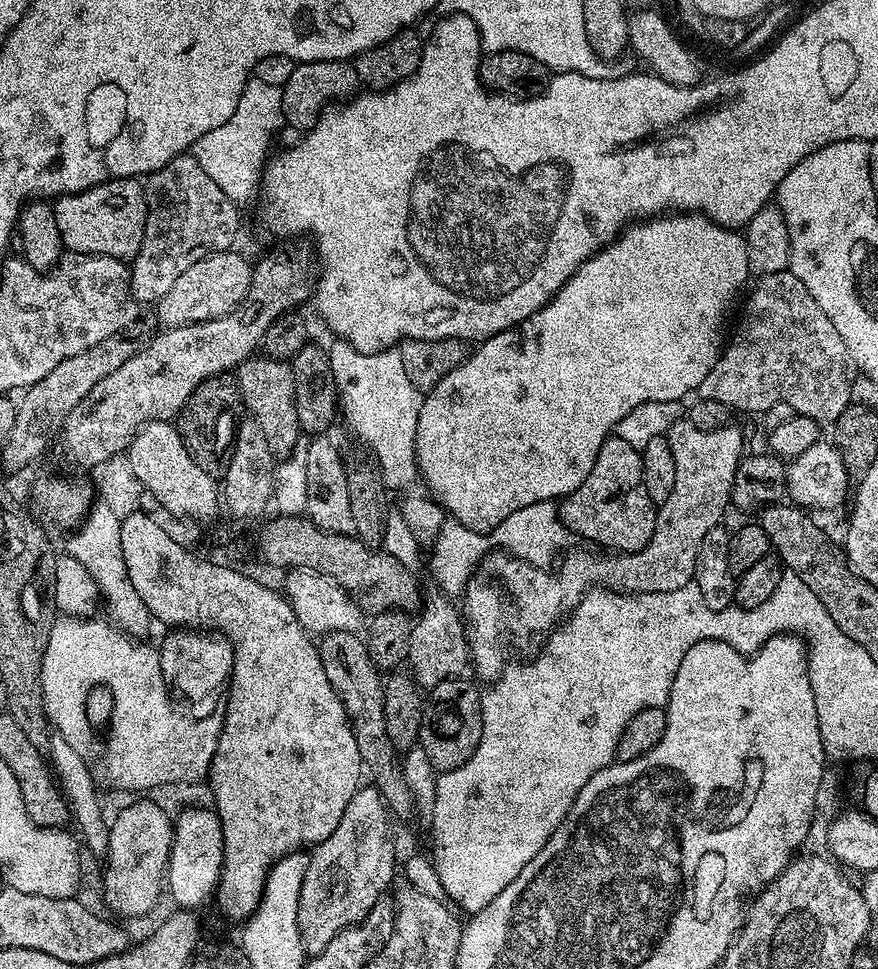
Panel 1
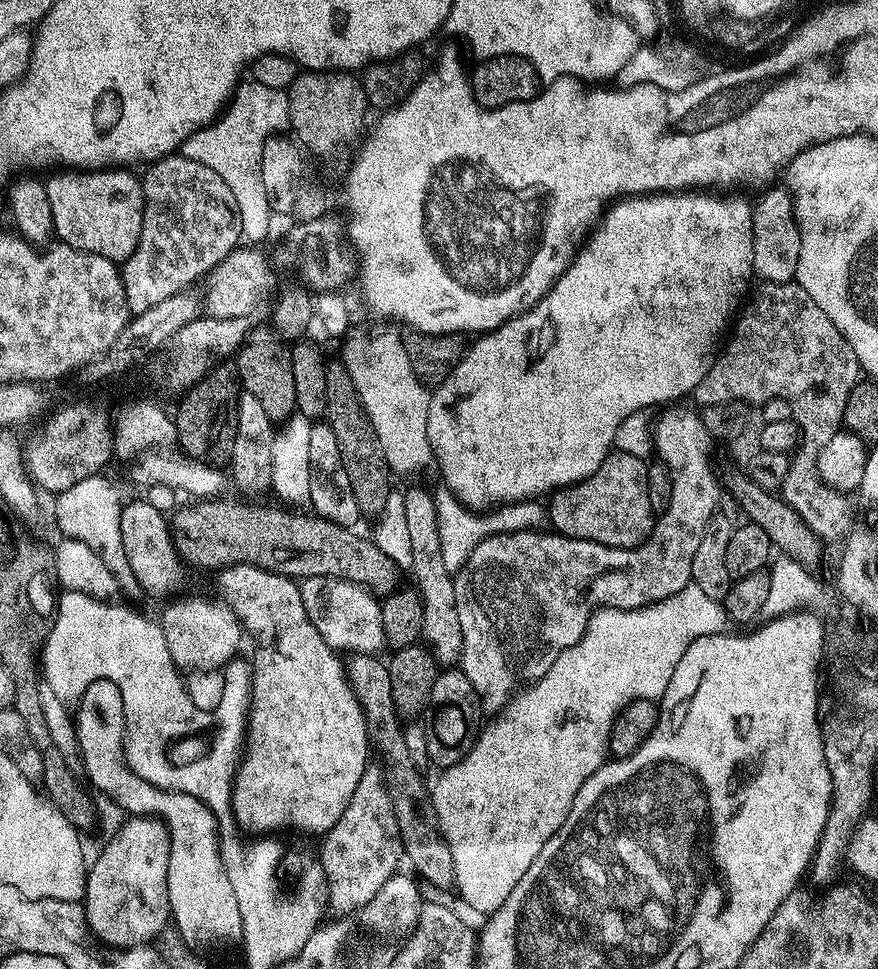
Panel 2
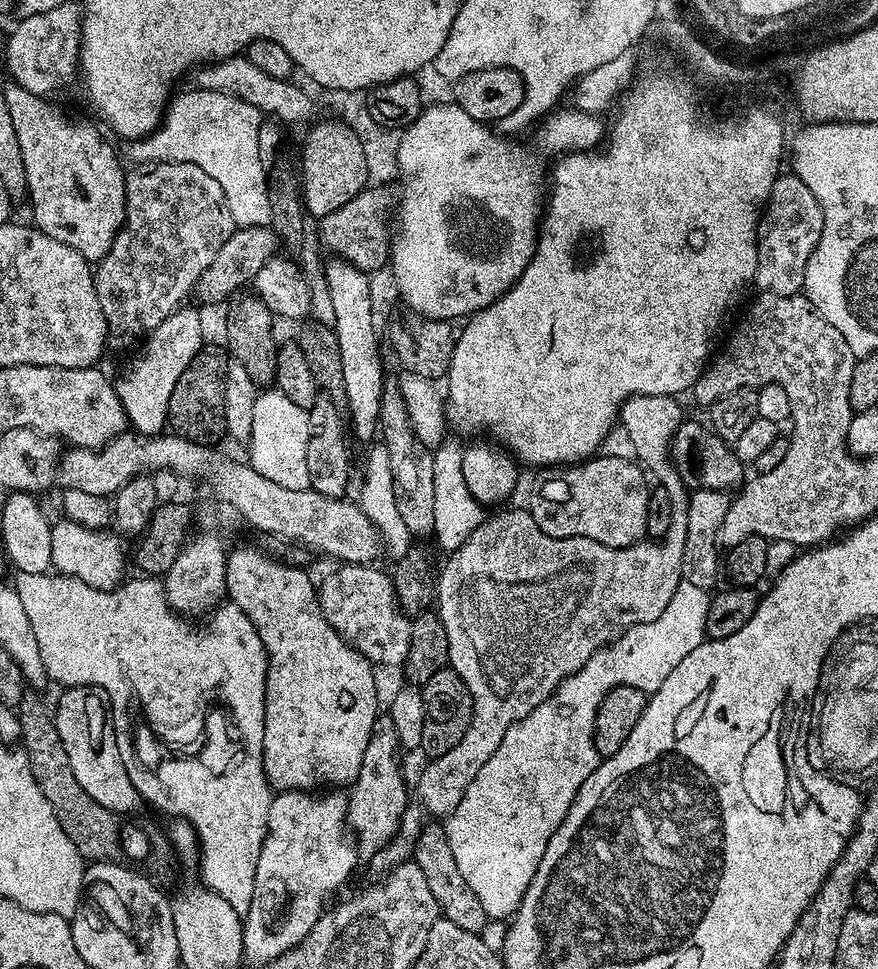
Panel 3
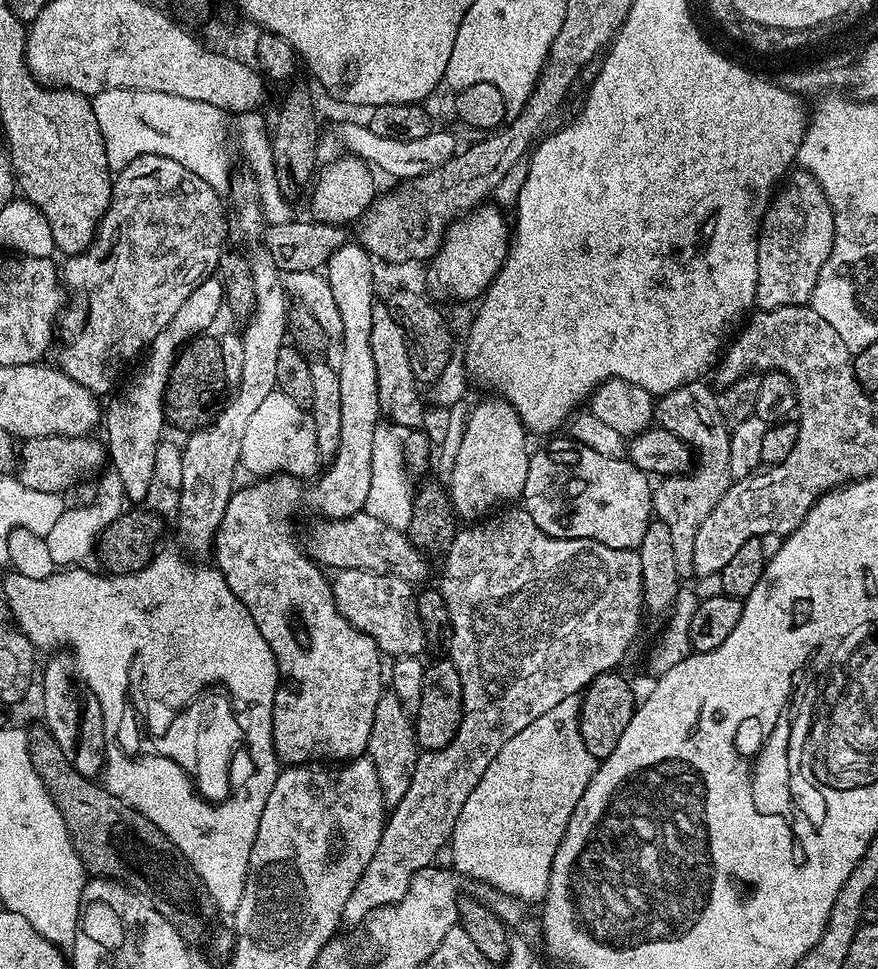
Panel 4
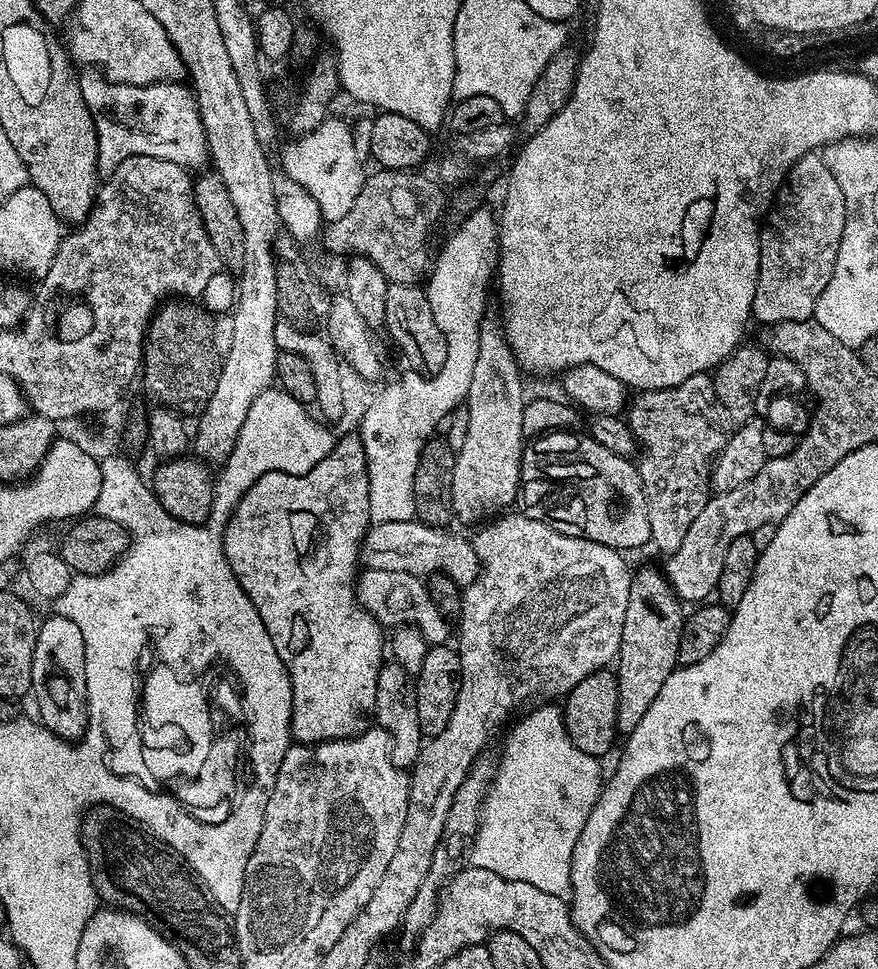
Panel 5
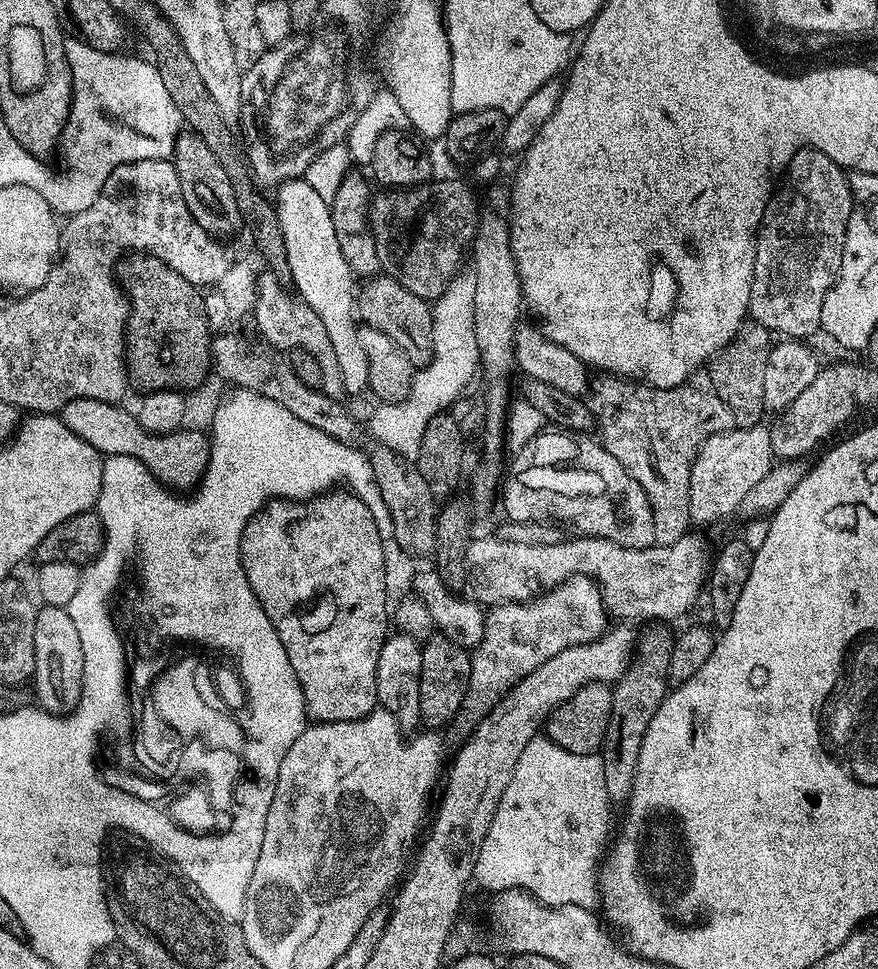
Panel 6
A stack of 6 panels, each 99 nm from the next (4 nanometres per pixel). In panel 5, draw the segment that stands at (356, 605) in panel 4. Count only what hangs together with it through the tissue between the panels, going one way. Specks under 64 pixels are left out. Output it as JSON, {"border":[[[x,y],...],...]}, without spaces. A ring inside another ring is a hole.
{"border":[[[364,568],[359,573],[356,582],[356,598],[382,626],[387,626],[392,630],[401,626],[417,628],[429,646],[449,643],[449,617],[444,616],[440,607],[434,602],[434,598],[430,598],[428,585],[419,576],[398,570]]]}

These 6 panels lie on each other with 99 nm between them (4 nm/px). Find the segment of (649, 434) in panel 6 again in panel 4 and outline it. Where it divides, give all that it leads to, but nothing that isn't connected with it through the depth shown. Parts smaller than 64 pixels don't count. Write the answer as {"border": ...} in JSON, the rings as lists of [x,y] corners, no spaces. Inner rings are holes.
{"border":[[[699,379],[688,385],[678,386],[674,390],[663,393],[654,404],[655,423],[684,440],[696,455],[695,467],[683,475],[661,479],[652,490],[652,510],[655,519],[666,522],[666,526],[670,526],[674,562],[678,562],[678,570],[684,578],[693,575],[694,538],[698,535],[698,526],[706,522],[710,510],[714,510],[714,506],[722,502],[722,494],[726,494],[726,490],[730,490],[730,486],[734,483],[730,470],[730,438],[732,437],[730,424],[724,419],[722,410],[714,406],[709,407],[708,416],[703,412],[704,404],[711,405],[714,400],[714,392],[711,392],[704,383],[703,379]]]}

